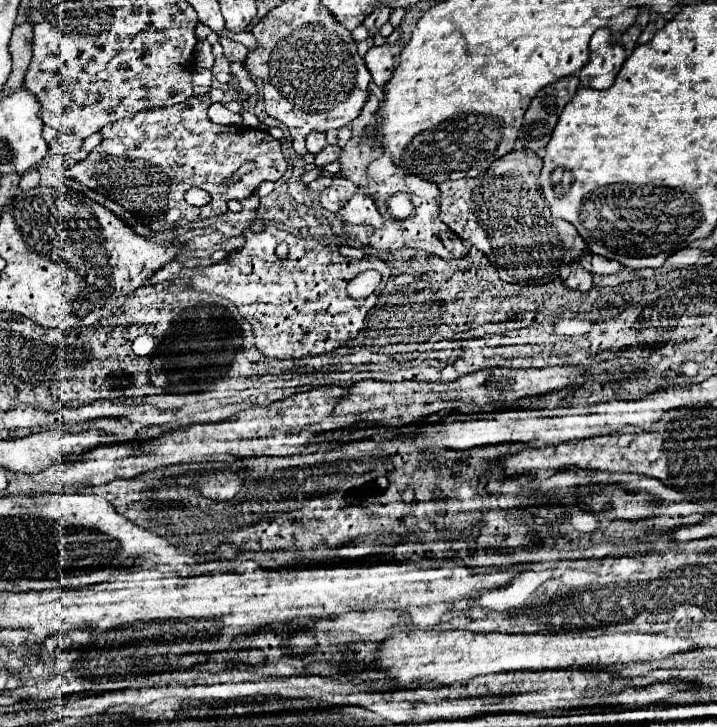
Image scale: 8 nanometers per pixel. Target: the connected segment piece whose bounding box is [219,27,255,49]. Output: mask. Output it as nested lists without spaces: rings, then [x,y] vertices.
[[[223,29],[221,33],[219,33],[219,37],[229,37],[229,39],[233,39],[233,41],[237,41],[237,43],[243,43],[245,47],[249,47],[249,49],[253,49],[253,45],[255,45],[255,37],[249,33],[249,31],[231,31],[231,29]]]

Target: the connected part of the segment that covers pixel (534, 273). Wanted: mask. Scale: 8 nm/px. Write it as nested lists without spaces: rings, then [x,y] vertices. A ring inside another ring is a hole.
[[[527,149],[511,151],[509,155],[495,161],[487,173],[475,179],[459,179],[445,181],[439,185],[441,191],[441,219],[455,233],[469,241],[473,247],[483,251],[493,267],[499,269],[499,277],[507,283],[547,283],[559,275],[559,265],[573,263],[585,251],[585,241],[579,237],[575,227],[563,219],[551,215],[549,205],[543,199],[539,187],[539,171],[541,159]]]

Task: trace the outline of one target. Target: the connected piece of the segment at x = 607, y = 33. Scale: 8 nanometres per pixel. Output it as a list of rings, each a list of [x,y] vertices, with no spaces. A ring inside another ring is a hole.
[[[603,27],[595,31],[589,45],[589,61],[579,71],[579,79],[583,87],[591,89],[607,89],[613,85],[615,75],[619,73],[623,61],[627,59],[627,51],[613,41],[611,29]]]

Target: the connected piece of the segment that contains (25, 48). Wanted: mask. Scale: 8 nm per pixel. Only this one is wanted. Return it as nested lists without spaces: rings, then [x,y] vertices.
[[[25,21],[13,29],[11,37],[11,57],[13,57],[13,71],[9,81],[5,83],[3,93],[9,93],[9,89],[17,89],[17,85],[23,85],[25,71],[31,63],[31,45],[33,45],[33,25],[31,21]]]

